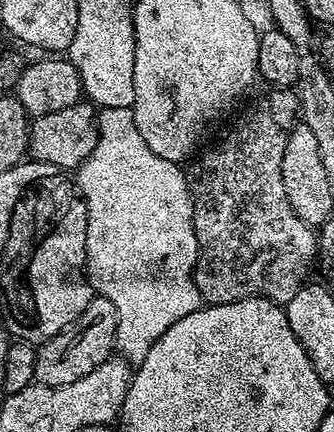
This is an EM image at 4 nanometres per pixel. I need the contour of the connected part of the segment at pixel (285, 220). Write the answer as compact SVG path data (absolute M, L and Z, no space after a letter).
M266 110L248 112L229 130L228 133L225 134L224 137L221 138L220 141L217 142L216 145L213 146L213 148L206 149L207 147L205 147L203 151L187 165L186 179L188 181L188 193L192 196L194 234L196 235L196 240L200 244L194 279L196 288L200 292L201 301L203 301L205 305L229 304L230 302L238 302L246 298L258 298L261 296L275 304L287 306L290 302L290 298L294 298L294 294L298 294L298 290L303 288L306 281L309 279L308 271L311 270L312 263L314 265L317 263L317 233L313 231L309 224L302 222L302 218L298 218L298 214L294 214L294 210L286 198L286 186L282 186L282 154L284 153L285 139L285 129L279 128L278 125L275 124L274 118L270 118L270 114Z

